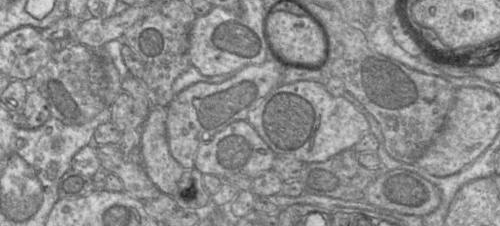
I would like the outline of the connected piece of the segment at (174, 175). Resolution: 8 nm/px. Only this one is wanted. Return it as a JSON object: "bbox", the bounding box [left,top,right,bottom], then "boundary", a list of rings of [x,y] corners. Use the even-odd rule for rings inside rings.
{"bbox":[141,107,185,195],"boundary":[[[154,107],[141,127],[145,172],[162,194],[173,195],[185,169],[172,157],[166,134],[167,107]]]}

